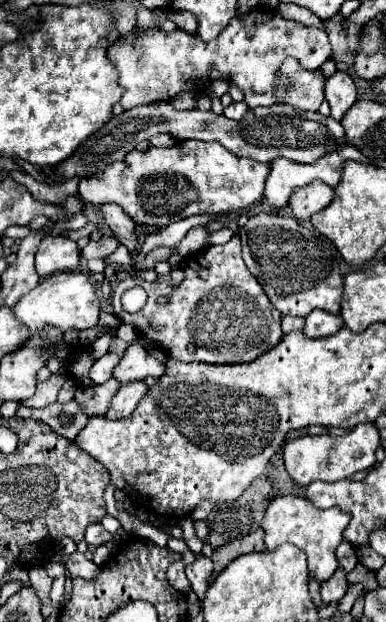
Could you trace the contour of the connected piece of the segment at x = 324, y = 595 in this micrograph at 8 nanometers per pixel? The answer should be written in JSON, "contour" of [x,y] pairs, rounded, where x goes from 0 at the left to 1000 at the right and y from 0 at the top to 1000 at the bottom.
{"contour":[[[873,915],[868,924],[858,928],[858,934],[832,941],[832,963],[837,963],[837,969],[878,966],[899,953],[899,944],[904,944],[904,937],[894,931],[894,921],[883,915]]]}

